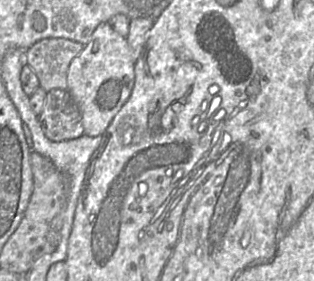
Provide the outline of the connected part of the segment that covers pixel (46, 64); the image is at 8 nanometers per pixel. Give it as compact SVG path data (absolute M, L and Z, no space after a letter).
M44 38L24 51L24 64L29 65L46 92L67 90L69 64L84 45L65 38Z

